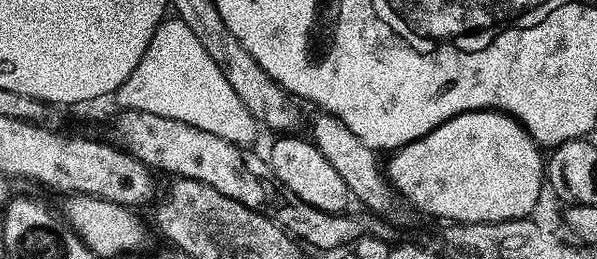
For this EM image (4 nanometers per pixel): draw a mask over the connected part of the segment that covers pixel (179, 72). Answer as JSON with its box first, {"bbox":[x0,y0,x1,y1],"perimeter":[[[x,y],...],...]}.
{"bbox":[118,16,258,148],"perimeter":[[[175,16],[165,17],[154,32],[142,60],[118,91],[120,106],[129,110],[154,112],[167,118],[181,118],[186,124],[202,128],[214,136],[222,136],[244,148],[256,138],[258,123],[255,116],[238,98],[230,80],[222,76],[222,68],[210,60],[210,52],[202,48],[198,36]]]}

